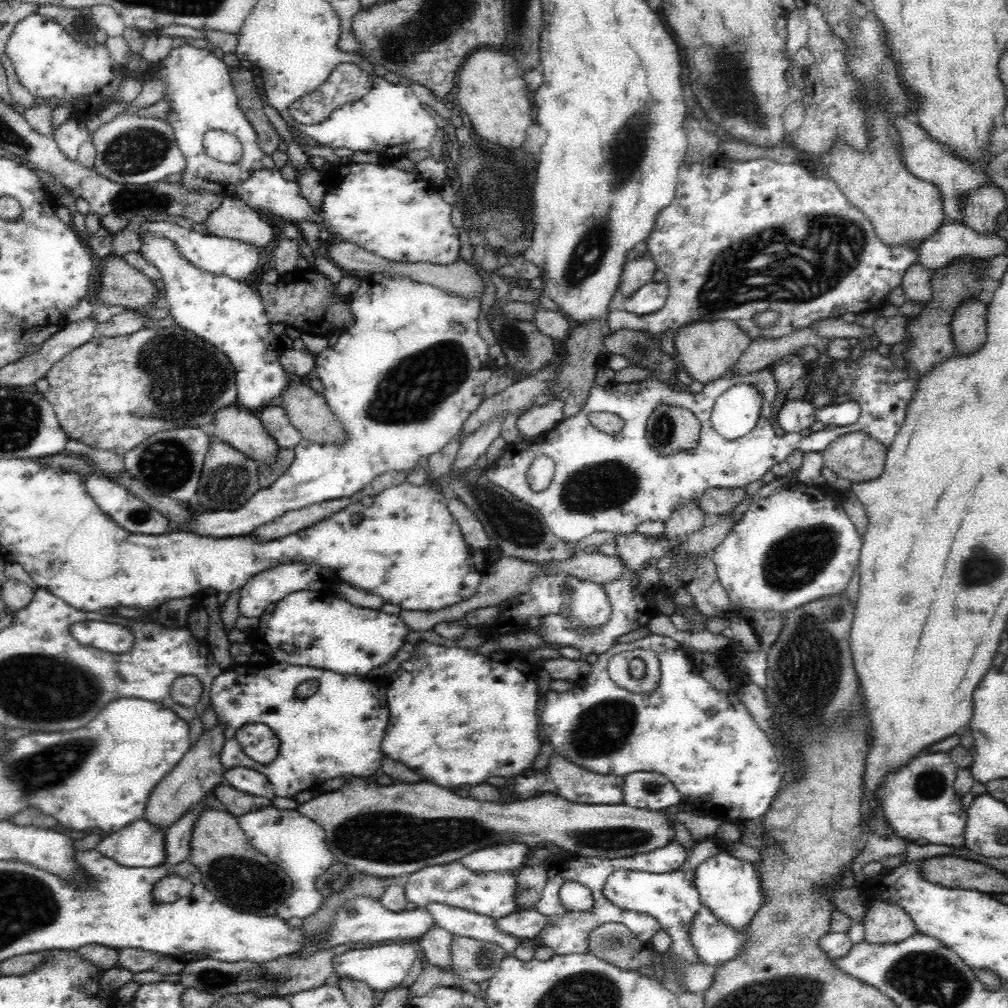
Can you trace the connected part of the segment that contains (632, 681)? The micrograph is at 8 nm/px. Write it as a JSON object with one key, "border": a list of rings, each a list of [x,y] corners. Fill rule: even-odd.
{"border":[[[638,649],[612,656],[607,665],[607,674],[618,687],[648,695],[659,684],[659,667],[654,652]]]}

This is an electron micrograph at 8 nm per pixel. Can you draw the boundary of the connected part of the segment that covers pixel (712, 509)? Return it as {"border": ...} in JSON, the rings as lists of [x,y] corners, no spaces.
{"border":[[[711,488],[697,500],[704,514],[726,515],[747,497],[745,488]]]}

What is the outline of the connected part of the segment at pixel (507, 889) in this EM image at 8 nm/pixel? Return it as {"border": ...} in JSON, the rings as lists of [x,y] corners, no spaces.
{"border":[[[451,861],[448,864],[428,865],[418,872],[409,873],[404,878],[404,890],[401,893],[406,901],[416,905],[416,908],[427,909],[430,904],[440,904],[500,919],[517,910],[512,895],[516,888],[514,876],[516,870],[503,873],[475,873],[464,867],[460,861]]]}

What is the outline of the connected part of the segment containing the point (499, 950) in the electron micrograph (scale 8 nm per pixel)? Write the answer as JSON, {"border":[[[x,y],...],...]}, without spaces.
{"border":[[[453,935],[451,955],[455,972],[478,984],[492,978],[508,954],[499,944]]]}

